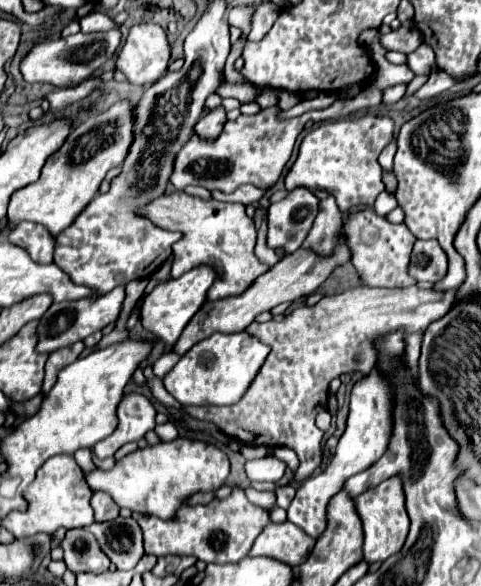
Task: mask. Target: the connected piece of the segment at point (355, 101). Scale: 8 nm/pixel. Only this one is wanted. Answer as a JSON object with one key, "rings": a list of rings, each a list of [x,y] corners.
{"rings":[[[369,84],[351,99],[337,100],[326,109],[307,112],[297,118],[281,118],[279,106],[263,108],[253,116],[241,114],[237,120],[229,120],[221,136],[213,142],[201,142],[193,134],[193,138],[185,144],[181,154],[177,154],[175,170],[171,174],[171,184],[177,190],[183,190],[185,186],[203,186],[207,190],[221,190],[225,194],[237,190],[241,184],[253,184],[261,190],[271,190],[279,180],[291,156],[293,144],[307,122],[317,123],[348,116],[361,109],[380,104],[382,95],[382,90]]]}

